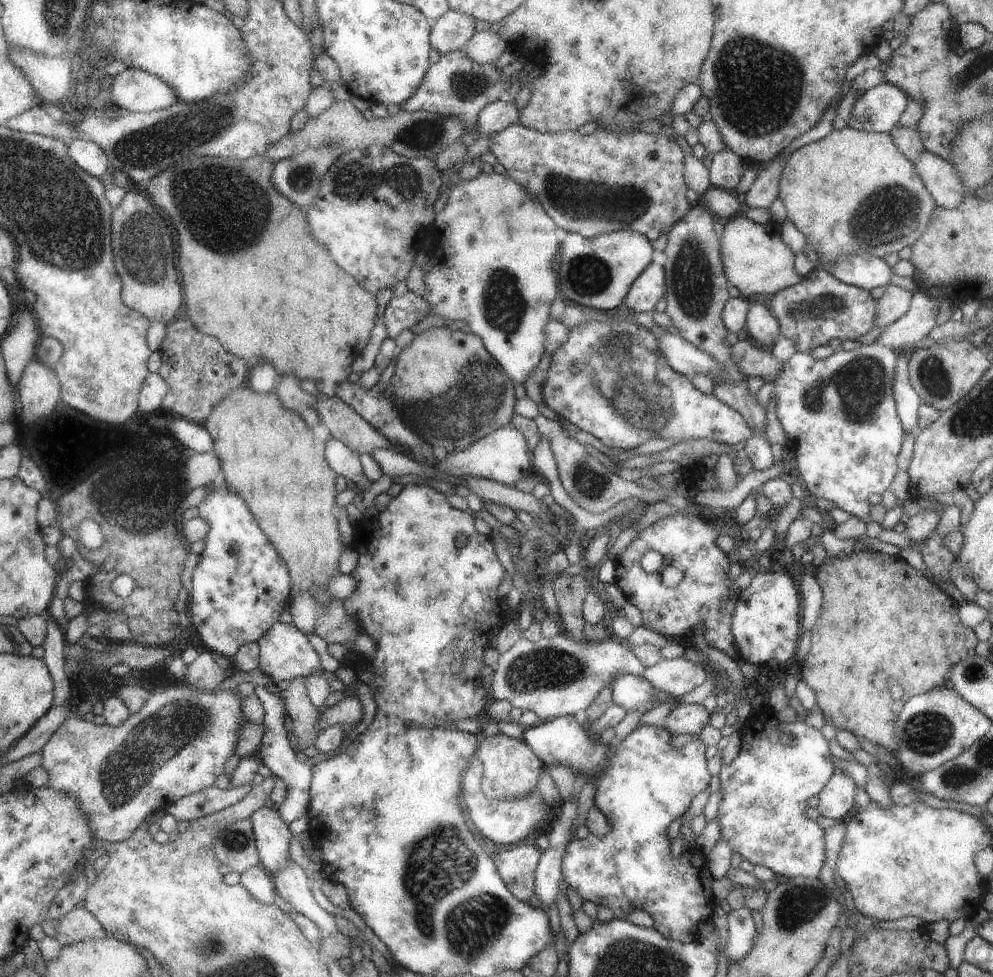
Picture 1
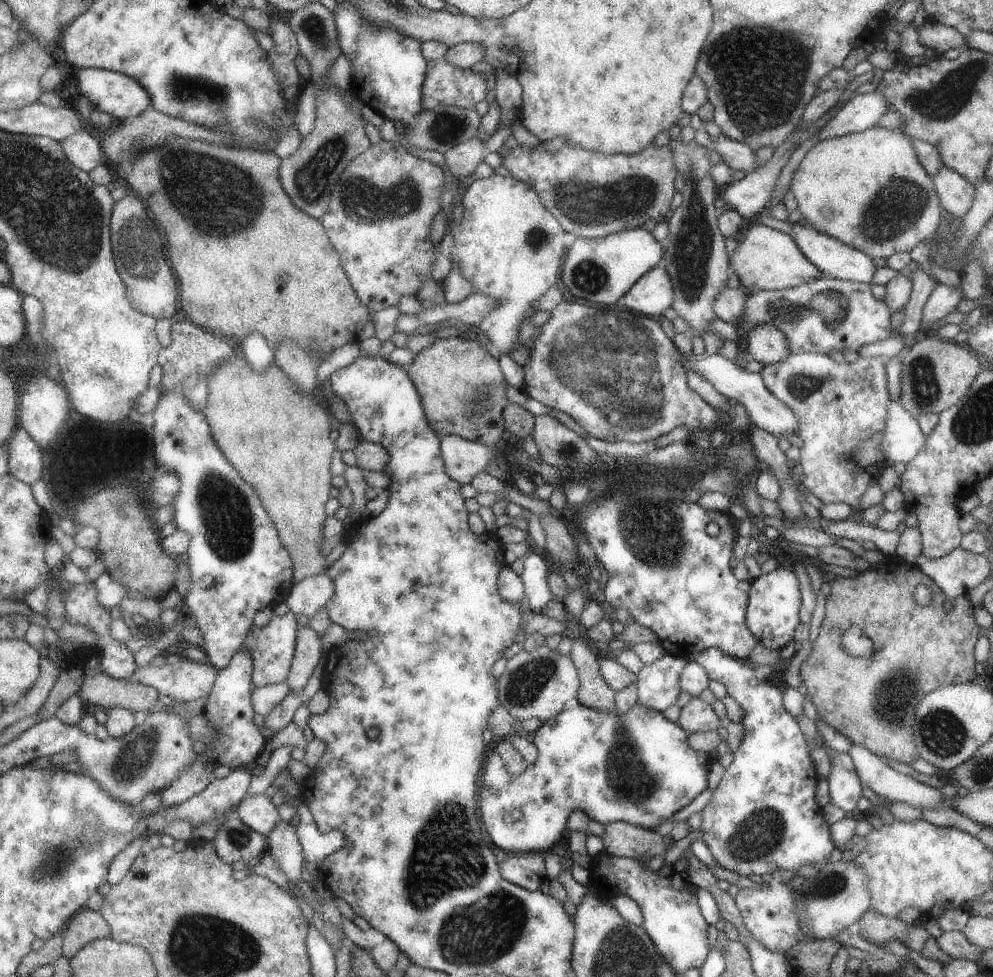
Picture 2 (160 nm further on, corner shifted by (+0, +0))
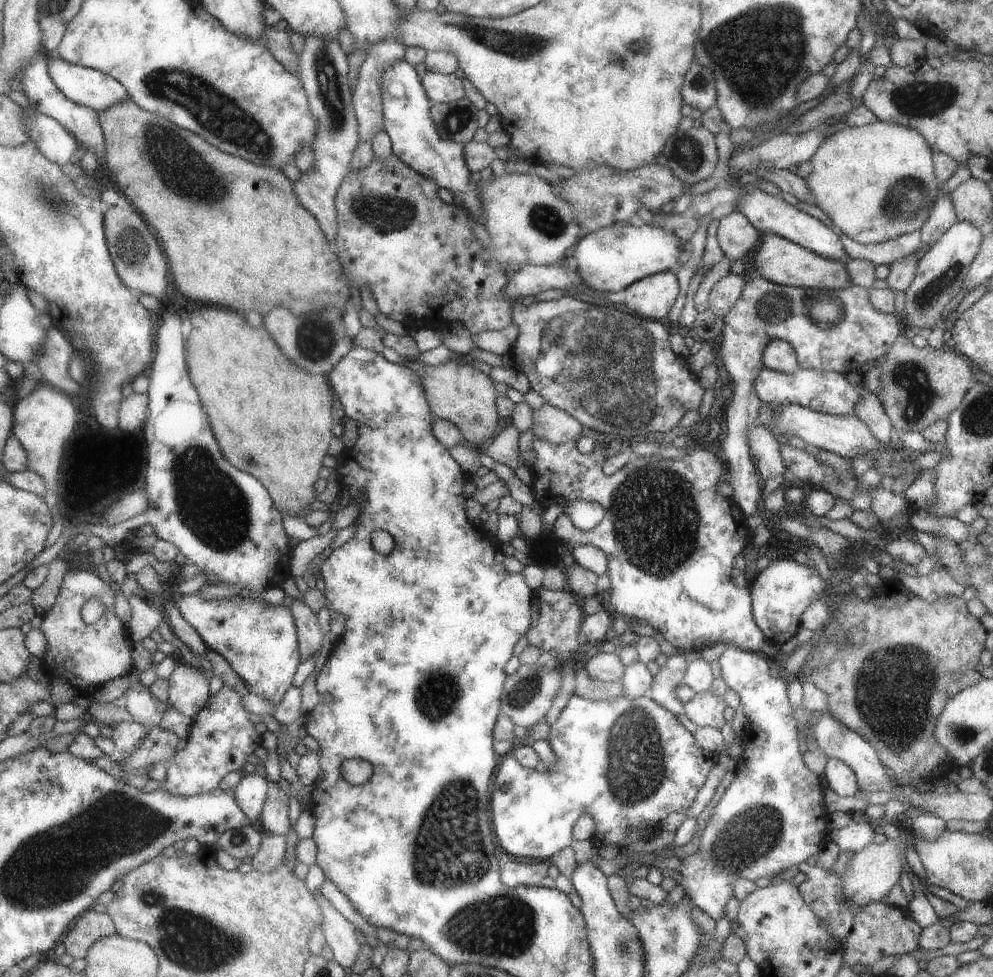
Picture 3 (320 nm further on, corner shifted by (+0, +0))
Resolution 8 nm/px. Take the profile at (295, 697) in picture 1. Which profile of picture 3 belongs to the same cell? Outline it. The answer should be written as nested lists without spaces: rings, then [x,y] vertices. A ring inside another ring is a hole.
[[[294,599],[290,609],[298,626],[300,653],[306,659],[318,652],[324,633],[319,627],[317,613],[303,599]]]

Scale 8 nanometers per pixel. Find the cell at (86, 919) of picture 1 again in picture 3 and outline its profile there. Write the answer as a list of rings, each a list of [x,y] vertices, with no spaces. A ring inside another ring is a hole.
[[[92,909],[83,913],[71,928],[62,936],[67,953],[73,958],[85,958],[91,947],[102,938],[117,933],[114,918],[106,913]]]

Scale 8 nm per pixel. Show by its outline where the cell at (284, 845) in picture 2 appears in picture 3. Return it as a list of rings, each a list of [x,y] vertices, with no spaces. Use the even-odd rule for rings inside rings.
[[[270,782],[259,824],[265,832],[285,835],[289,822],[289,794],[277,782]]]

